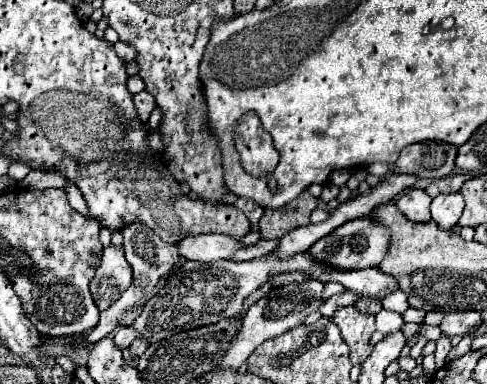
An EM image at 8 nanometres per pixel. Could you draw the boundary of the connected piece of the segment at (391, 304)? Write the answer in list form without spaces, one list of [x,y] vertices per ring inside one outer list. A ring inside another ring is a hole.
[[[396,291],[394,295],[386,297],[386,299],[382,301],[382,305],[384,305],[384,309],[398,311],[398,313],[404,313],[404,311],[410,307],[410,303],[408,303],[408,295],[406,295],[404,291]]]

